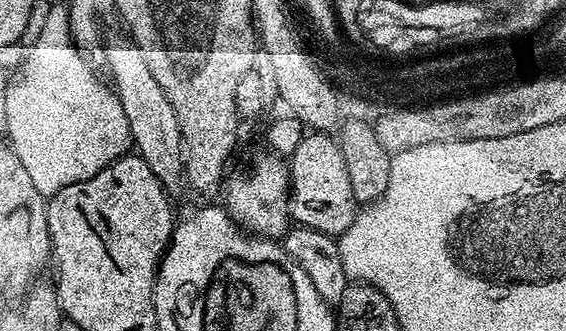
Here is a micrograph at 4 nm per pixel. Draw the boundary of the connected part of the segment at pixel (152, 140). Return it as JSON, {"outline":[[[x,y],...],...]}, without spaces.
{"outline":[[[117,37],[105,45],[105,61],[109,64],[110,75],[113,76],[112,88],[116,97],[121,100],[136,156],[142,157],[147,167],[155,171],[166,193],[176,195],[181,185],[183,189],[185,171],[179,121],[175,119],[175,111],[171,111],[171,103],[167,103],[167,95],[163,95],[159,83],[155,83],[155,75],[151,75],[147,59],[143,59],[143,51],[139,51],[139,47],[134,45],[132,40],[122,37]]]}

